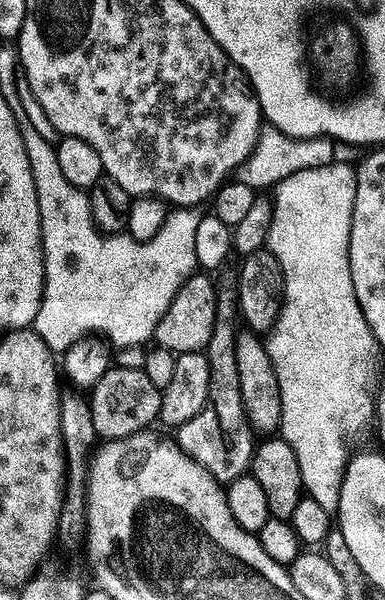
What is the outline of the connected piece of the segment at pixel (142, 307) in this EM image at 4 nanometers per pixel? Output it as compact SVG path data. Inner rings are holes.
M195 210L172 211L161 226L159 235L148 241L151 248L139 248L142 240L131 244L135 238L131 234L125 240L103 240L107 235L103 230L98 236L95 236L96 232L47 232L47 246L43 249L45 286L41 310L37 312L33 325L35 333L56 354L67 353L91 335L104 336L119 348L131 348L134 344L150 341L179 291L199 268L197 226L200 219L200 213Z

